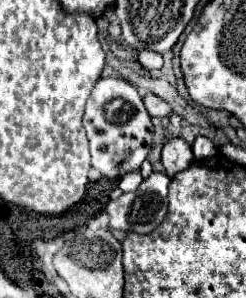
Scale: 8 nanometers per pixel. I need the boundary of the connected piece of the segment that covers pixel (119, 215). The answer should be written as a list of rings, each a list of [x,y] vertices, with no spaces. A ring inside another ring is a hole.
[[[153,172],[135,192],[121,194],[105,206],[109,214],[109,228],[123,232],[149,234],[167,214],[167,186],[169,178],[163,172]]]

